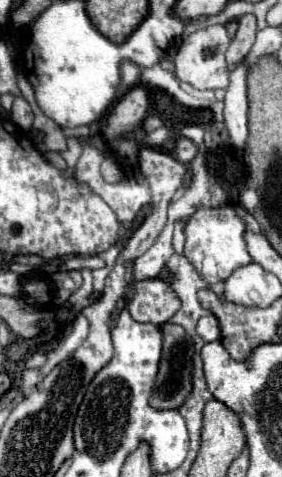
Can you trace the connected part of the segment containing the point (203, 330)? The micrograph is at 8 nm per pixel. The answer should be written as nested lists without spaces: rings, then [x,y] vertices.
[[[202,317],[196,325],[196,333],[204,341],[218,341],[220,339],[220,325],[216,317]]]

